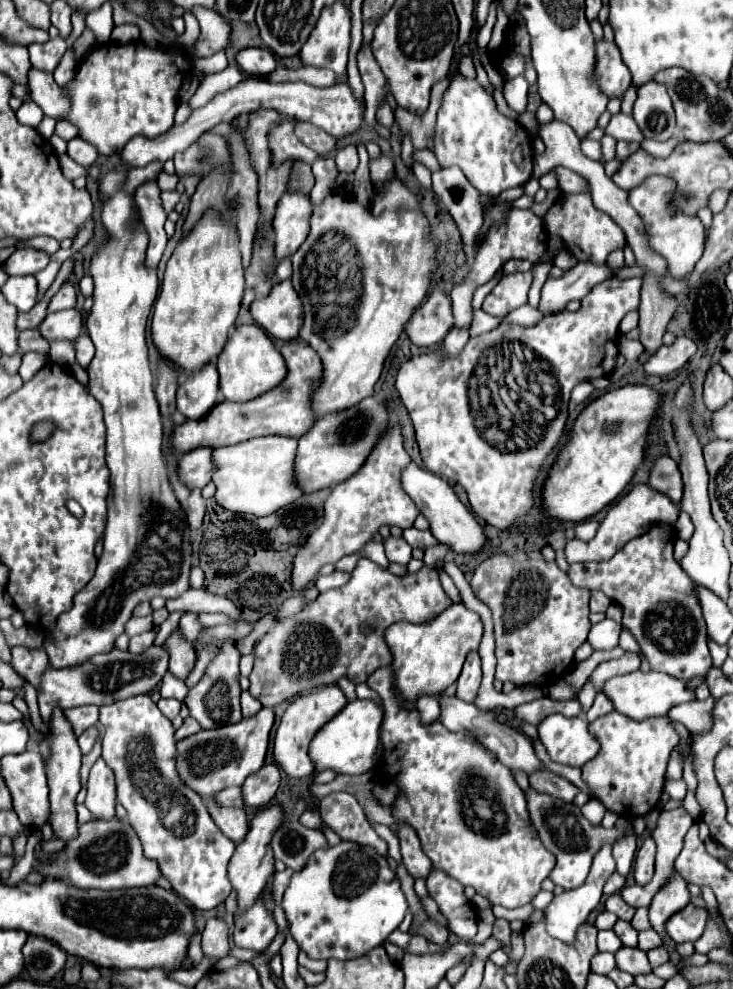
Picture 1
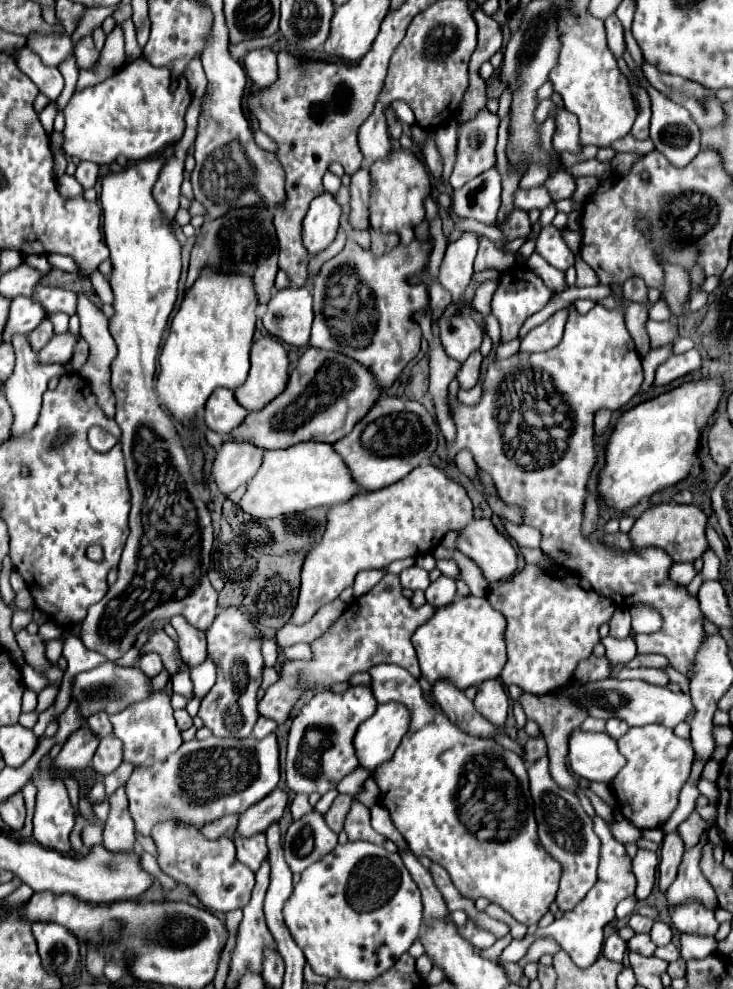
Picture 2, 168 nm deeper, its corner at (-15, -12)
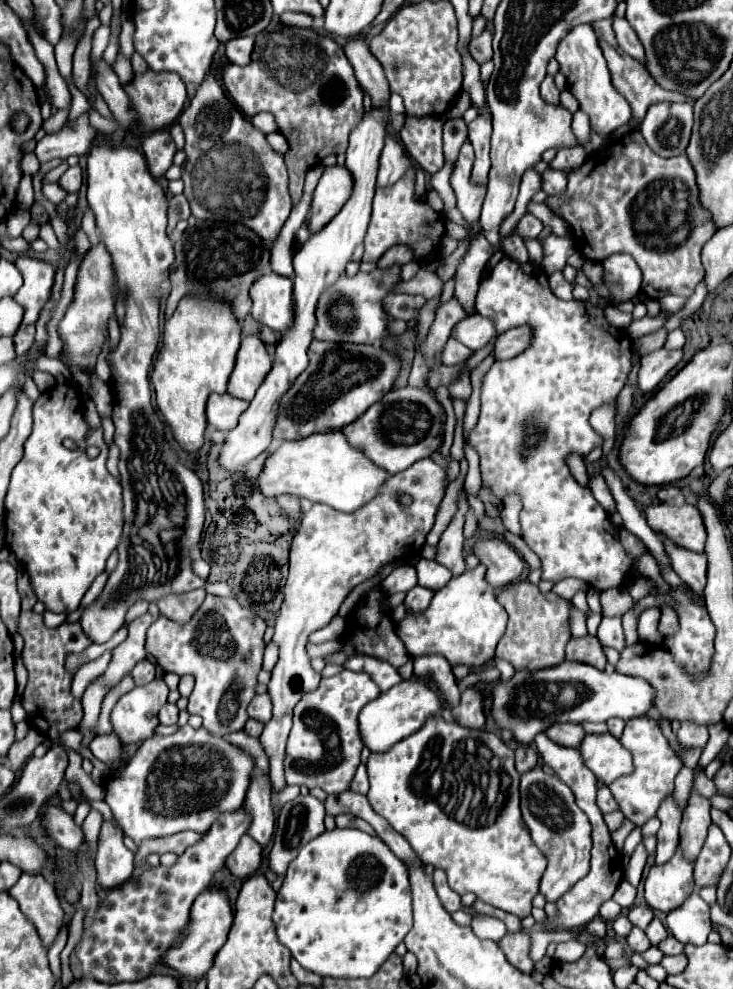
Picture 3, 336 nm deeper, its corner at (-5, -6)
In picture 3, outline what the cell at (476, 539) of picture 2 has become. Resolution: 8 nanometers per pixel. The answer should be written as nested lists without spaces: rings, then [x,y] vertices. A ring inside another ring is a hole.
[[[498,537],[478,541],[474,545],[474,555],[482,565],[486,565],[486,581],[493,589],[514,583],[526,565],[514,547]]]

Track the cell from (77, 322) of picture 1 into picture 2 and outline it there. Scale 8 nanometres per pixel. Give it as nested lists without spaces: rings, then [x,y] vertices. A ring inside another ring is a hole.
[[[64,333],[64,335],[56,335],[52,337],[52,341],[38,353],[38,363],[40,365],[50,365],[50,363],[68,363],[72,357],[76,345],[76,337],[72,333]]]

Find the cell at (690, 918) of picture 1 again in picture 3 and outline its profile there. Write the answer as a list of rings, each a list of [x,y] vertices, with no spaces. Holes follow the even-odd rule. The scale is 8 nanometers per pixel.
[[[680,849],[662,867],[652,867],[646,879],[646,903],[662,913],[678,909],[694,891],[694,865],[682,859]]]

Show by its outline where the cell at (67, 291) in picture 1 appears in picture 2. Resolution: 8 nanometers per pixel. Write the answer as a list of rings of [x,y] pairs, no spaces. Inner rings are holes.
[[[40,285],[40,287],[36,287],[32,297],[44,307],[46,317],[50,317],[54,313],[60,313],[60,311],[64,311],[68,315],[76,313],[76,293],[72,293],[68,289]]]

